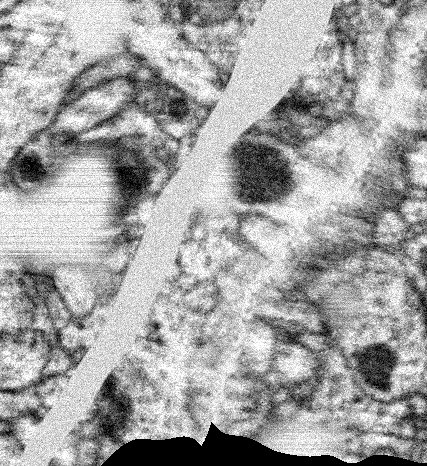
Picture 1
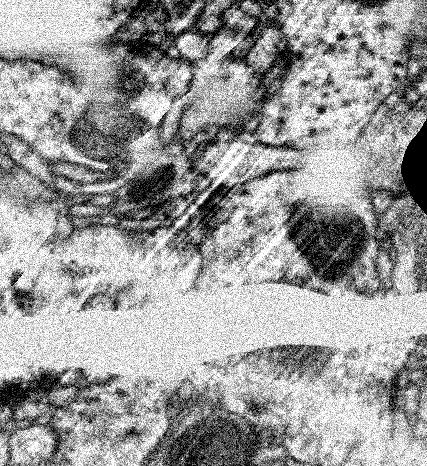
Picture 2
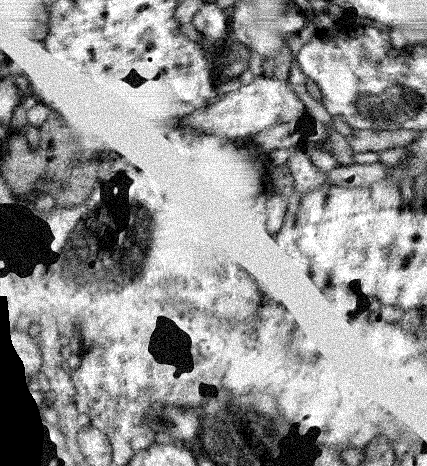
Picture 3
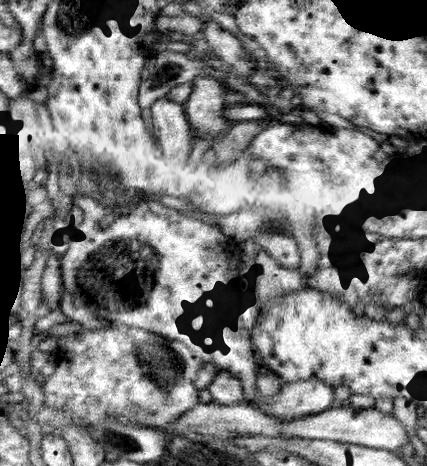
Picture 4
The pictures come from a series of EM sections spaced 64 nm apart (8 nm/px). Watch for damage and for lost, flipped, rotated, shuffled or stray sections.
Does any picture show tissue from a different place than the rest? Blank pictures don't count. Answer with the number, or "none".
1

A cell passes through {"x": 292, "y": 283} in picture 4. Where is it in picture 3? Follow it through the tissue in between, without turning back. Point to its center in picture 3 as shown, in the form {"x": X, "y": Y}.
{"x": 306, "y": 179}

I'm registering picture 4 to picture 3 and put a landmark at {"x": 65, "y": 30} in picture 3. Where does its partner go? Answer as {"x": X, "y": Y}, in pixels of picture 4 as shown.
{"x": 60, "y": 82}

